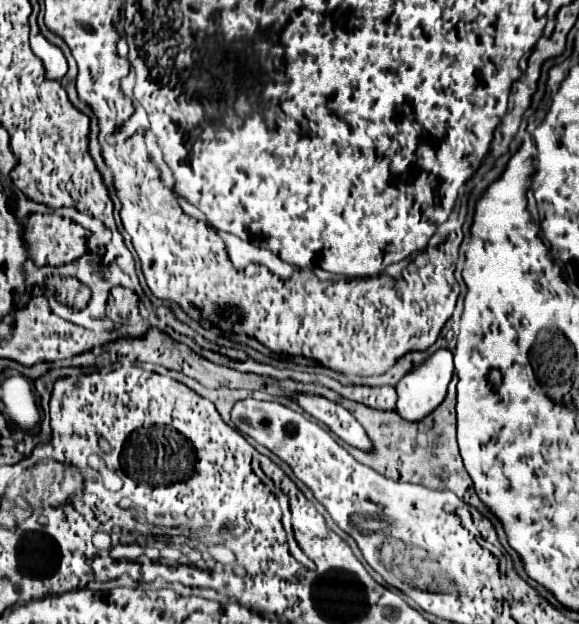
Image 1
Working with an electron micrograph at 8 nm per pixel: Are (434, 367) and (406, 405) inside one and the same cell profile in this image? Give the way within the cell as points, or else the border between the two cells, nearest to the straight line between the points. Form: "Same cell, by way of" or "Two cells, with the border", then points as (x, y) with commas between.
Same cell, by way of (420, 388)

